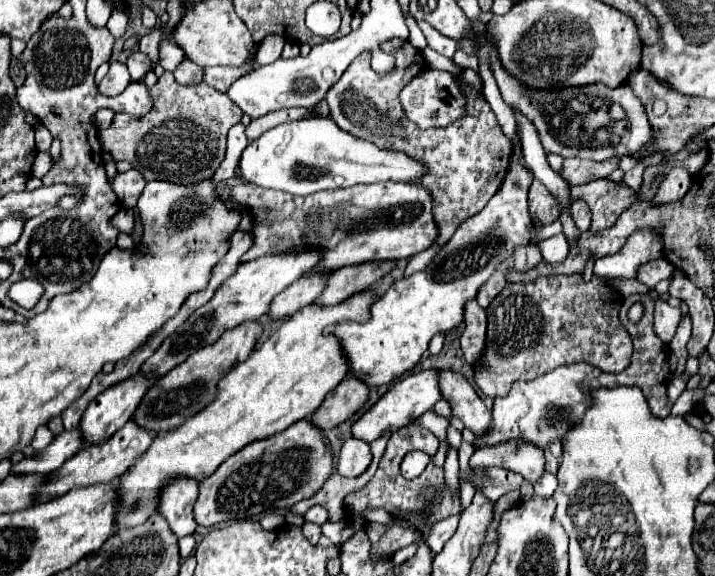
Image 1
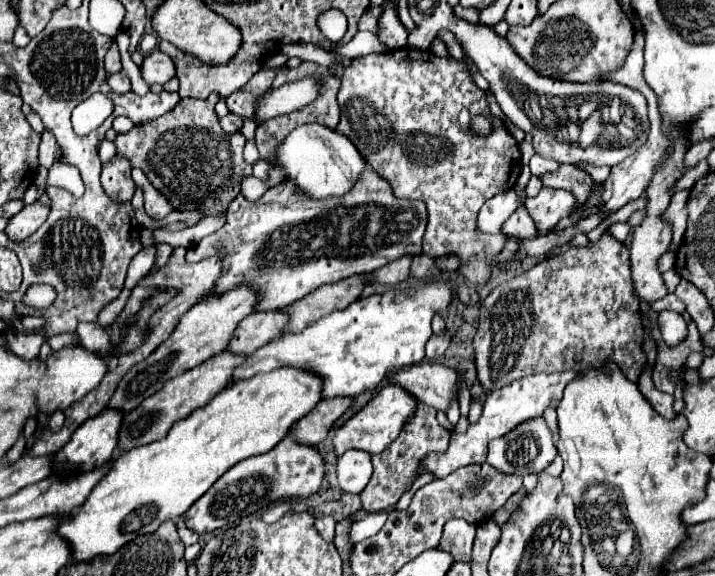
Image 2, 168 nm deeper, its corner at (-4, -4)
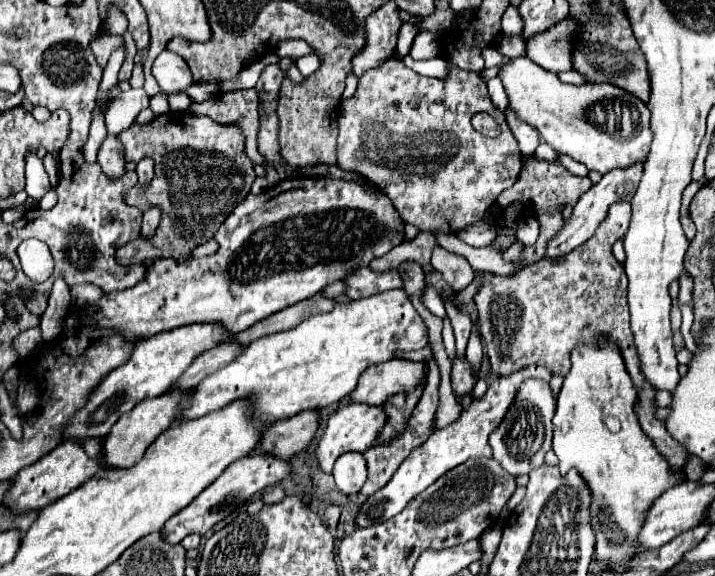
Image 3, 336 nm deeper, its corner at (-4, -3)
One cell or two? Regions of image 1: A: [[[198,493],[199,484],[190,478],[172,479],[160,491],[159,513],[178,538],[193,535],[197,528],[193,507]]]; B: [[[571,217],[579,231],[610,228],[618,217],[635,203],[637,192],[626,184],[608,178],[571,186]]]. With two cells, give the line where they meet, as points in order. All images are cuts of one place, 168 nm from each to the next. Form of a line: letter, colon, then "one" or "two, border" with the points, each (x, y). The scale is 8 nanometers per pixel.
A: one
B: two, border (574, 200), (580, 199), (587, 204), (591, 215), (590, 229)

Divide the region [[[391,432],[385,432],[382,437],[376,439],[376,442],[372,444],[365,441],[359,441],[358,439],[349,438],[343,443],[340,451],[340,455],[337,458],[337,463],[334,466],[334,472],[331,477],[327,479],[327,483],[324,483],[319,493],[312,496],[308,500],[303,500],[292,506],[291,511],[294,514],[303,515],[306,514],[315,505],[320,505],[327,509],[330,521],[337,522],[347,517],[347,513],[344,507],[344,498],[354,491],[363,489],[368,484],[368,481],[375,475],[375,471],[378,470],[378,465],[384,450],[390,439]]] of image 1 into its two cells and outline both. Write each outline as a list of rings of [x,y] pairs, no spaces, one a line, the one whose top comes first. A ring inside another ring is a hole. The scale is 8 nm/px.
[[[385,432],[382,437],[376,439],[376,442],[370,444],[373,459],[370,462],[368,470],[364,471],[362,475],[356,478],[346,478],[334,471],[331,477],[327,479],[327,483],[324,483],[319,493],[316,493],[316,495],[308,500],[296,503],[292,506],[291,511],[294,514],[303,515],[312,507],[315,507],[315,505],[320,505],[324,509],[327,509],[331,522],[345,519],[347,513],[344,507],[344,498],[349,493],[363,489],[368,484],[368,481],[372,479],[372,476],[375,475],[390,435],[391,432]]]
[[[349,438],[343,443],[334,471],[346,478],[356,478],[368,470],[372,462],[370,444],[358,439]]]

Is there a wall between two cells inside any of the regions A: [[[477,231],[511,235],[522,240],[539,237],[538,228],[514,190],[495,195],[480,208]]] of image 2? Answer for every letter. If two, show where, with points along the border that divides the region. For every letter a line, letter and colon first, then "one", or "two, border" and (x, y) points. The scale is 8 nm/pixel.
A: two, border (519, 203), (501, 226), (502, 233)

